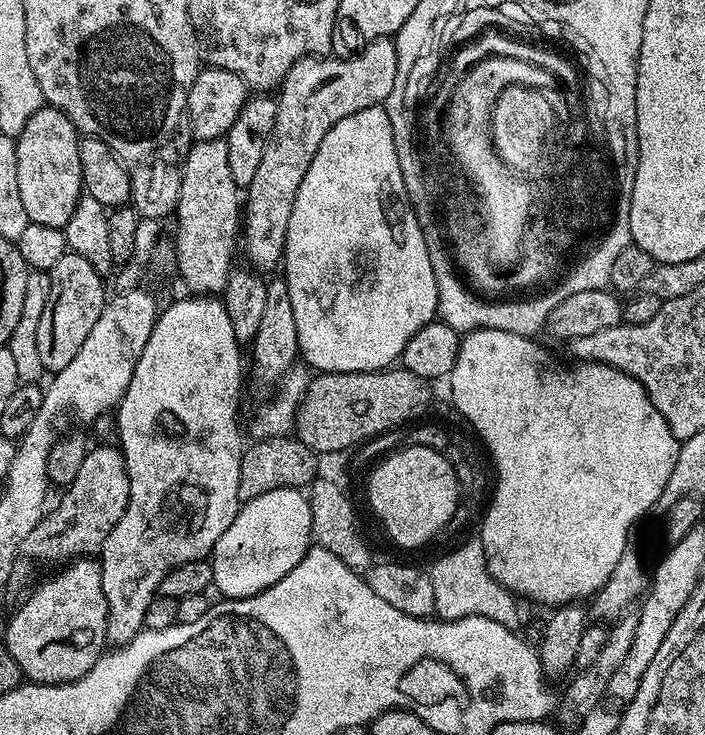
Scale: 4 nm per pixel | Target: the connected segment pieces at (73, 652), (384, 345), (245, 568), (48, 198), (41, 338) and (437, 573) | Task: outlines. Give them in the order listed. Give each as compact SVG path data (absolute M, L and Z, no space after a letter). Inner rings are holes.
M77 558L65 563L57 572L60 573L50 577L17 608L4 628L3 647L10 650L21 673L34 684L72 684L75 680L81 680L95 666L106 648L108 603L106 594L102 594L99 563L92 558Z
M382 106L358 110L358 114L342 118L342 122L330 126L330 134L322 138L322 146L318 146L318 154L314 154L314 162L310 162L306 178L302 178L302 186L298 186L298 194L294 198L294 210L290 210L290 226L286 226L284 243L282 279L286 282L290 294L290 310L294 310L294 326L298 326L299 355L302 360L304 356L305 365L313 364L317 373L378 372L387 369L397 363L406 342L414 338L414 334L422 330L422 326L437 319L438 286L434 282L434 270L430 266L430 250L426 246L424 231L420 229L411 200L407 197L406 186L402 182L402 166L398 166L398 154L394 150L394 134L390 118Z
M279 488L266 494L258 494L258 498L243 501L240 511L236 513L234 522L222 530L222 538L212 548L210 563L212 565L212 582L217 583L222 594L229 600L244 600L247 596L258 596L265 588L274 586L286 574L290 574L296 565L298 554L303 553L306 544L300 541L300 524L296 521L296 512L308 511L308 498L301 489Z
M43 106L34 113L20 136L15 137L18 194L22 194L22 207L31 223L64 229L66 222L70 222L70 214L74 214L74 206L78 206L84 192L81 139L68 115L51 106Z
M72 251L62 257L51 270L50 302L46 302L46 314L38 325L38 355L42 358L45 373L55 374L62 370L78 354L82 342L86 342L94 322L102 314L106 303L101 273Z
M472 538L461 548L446 553L433 568L430 568L430 575L434 582L435 613L439 619L461 620L464 617L484 617L512 631L517 631L521 627L517 606L519 603L515 596L506 591L490 574L480 539Z

